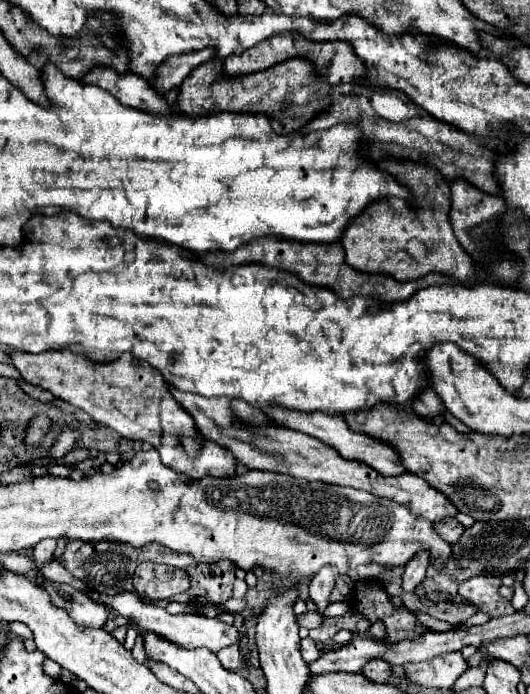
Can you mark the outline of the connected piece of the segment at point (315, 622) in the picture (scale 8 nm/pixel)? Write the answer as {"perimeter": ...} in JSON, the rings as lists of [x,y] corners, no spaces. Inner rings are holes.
{"perimeter":[[[305,612],[305,614],[301,614],[301,616],[297,616],[297,624],[299,626],[303,626],[303,628],[319,628],[321,626],[321,620],[323,618],[319,618],[319,614],[315,614],[315,612]]]}

